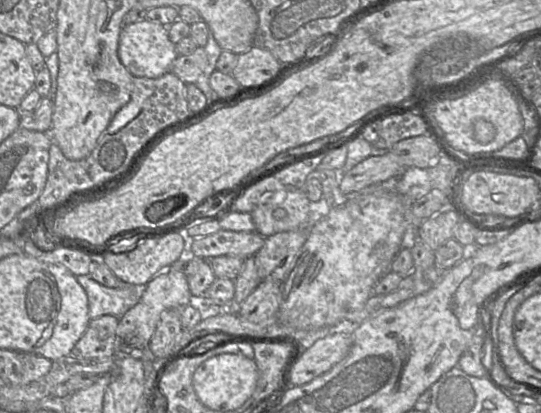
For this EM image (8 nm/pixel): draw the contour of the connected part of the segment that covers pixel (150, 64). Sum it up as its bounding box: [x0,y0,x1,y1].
[118,19,177,78]

